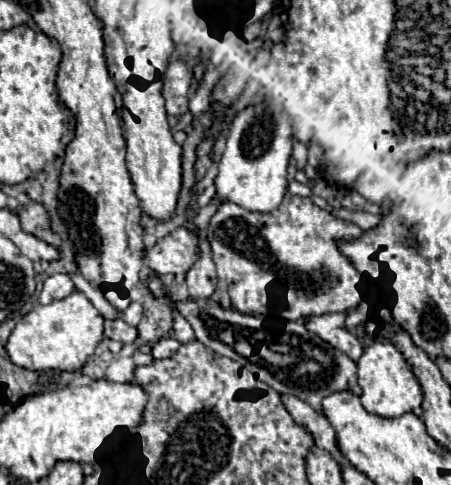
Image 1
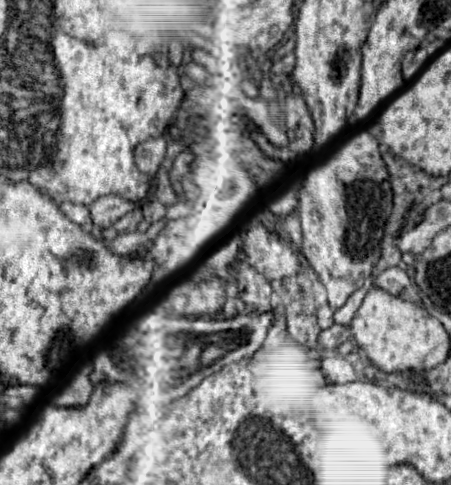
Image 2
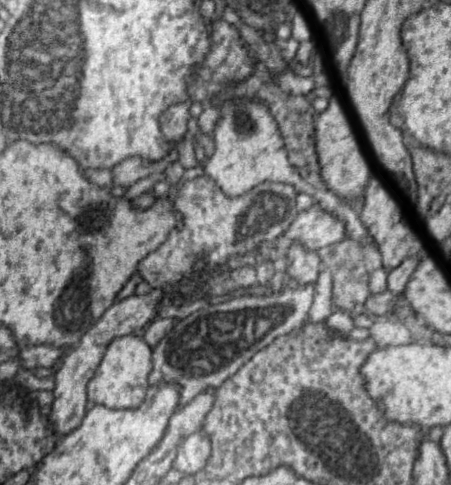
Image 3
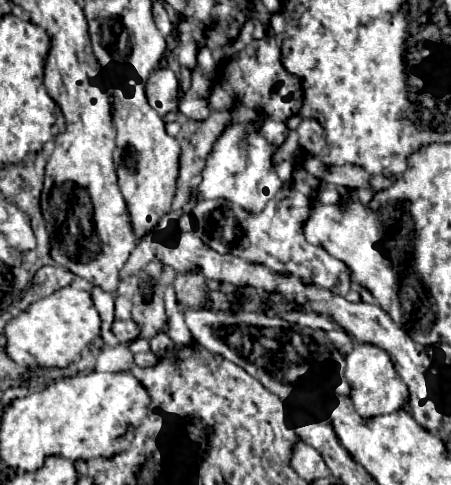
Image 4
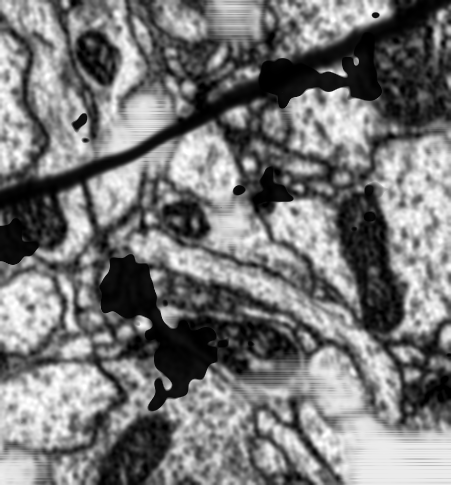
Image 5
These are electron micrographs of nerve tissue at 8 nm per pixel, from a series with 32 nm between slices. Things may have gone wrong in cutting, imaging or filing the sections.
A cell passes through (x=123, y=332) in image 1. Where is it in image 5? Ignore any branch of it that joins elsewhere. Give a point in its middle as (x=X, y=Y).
(x=93, y=320)

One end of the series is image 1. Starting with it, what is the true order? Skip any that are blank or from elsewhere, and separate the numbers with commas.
1, 2, 3, 4, 5

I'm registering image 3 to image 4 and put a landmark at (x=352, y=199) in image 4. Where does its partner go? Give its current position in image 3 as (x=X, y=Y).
(x=136, y=191)

